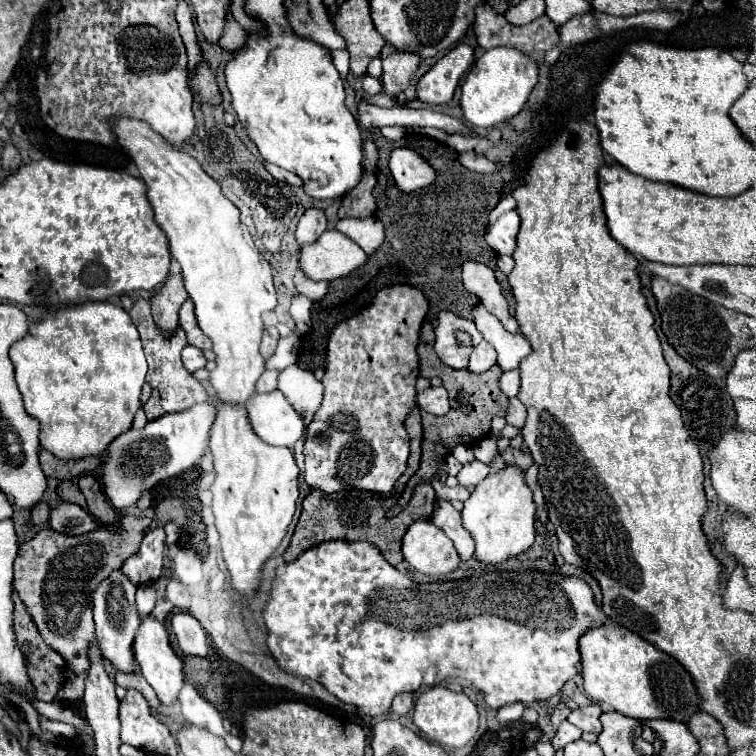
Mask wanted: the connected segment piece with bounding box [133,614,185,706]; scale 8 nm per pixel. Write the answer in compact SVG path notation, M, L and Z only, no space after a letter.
M147 614L143 620L141 620L141 626L137 630L137 636L133 640L133 656L139 664L139 670L143 674L143 678L153 686L153 690L157 692L157 698L171 706L175 700L177 700L177 694L185 682L185 676L183 676L183 662L179 660L179 656L173 652L171 644L169 644L169 634L163 626L163 622L159 622L153 614Z

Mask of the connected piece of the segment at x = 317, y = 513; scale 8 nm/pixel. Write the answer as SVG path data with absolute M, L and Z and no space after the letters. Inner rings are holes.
M311 490L303 500L301 518L297 522L291 544L283 554L285 562L293 562L301 552L329 540L329 536L339 536L339 526L343 528L345 524L337 520L337 508L325 500L321 490Z

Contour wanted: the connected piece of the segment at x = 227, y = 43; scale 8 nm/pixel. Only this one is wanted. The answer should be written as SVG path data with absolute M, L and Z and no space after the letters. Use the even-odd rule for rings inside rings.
M227 18L227 24L223 28L223 34L221 34L221 40L219 40L219 46L227 52L233 52L233 48L241 48L241 44L245 42L245 32L241 28L239 22L235 22L233 18Z

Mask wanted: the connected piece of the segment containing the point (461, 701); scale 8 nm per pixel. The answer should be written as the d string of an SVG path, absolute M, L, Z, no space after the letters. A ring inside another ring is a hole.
M431 686L429 690L421 692L415 702L415 714L413 714L415 726L431 742L441 746L451 746L451 748L465 746L477 732L477 720L479 720L477 706L463 692L451 692L445 686Z

